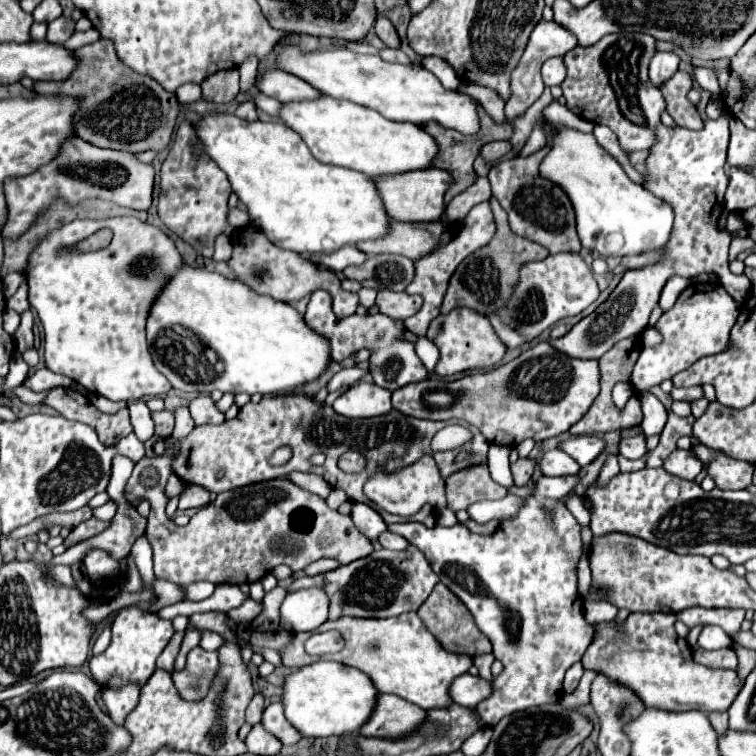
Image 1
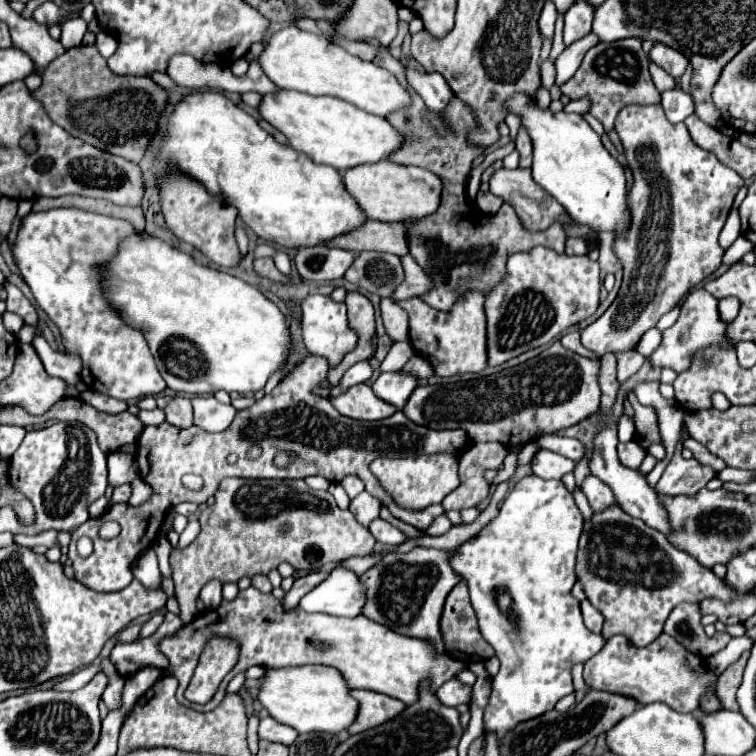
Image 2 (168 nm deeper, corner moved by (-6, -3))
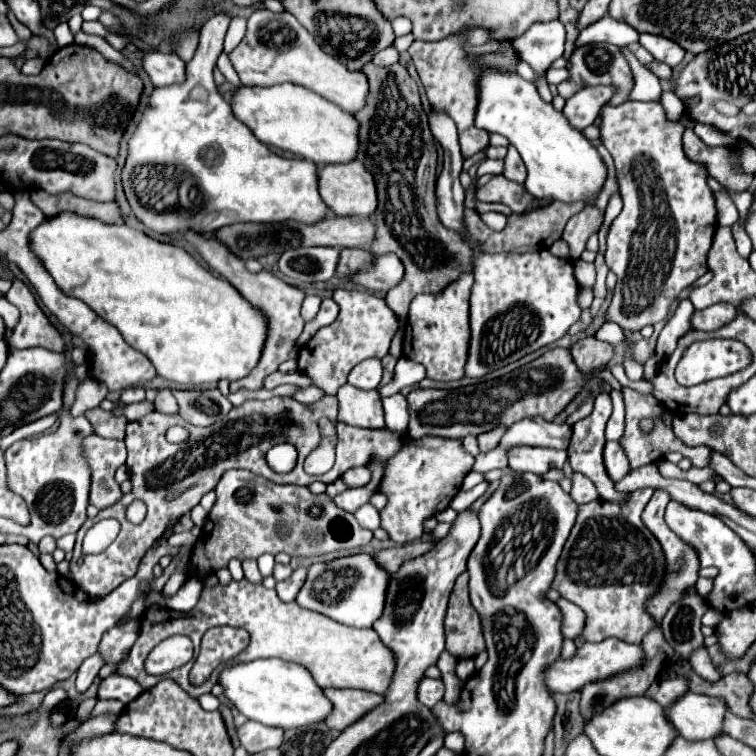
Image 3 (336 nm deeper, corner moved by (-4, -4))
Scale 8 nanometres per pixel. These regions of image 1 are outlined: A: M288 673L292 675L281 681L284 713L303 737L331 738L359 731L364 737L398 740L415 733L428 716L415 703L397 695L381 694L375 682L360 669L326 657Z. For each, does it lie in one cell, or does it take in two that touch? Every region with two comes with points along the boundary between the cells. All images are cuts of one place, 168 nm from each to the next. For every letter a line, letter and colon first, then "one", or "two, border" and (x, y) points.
A: two, border (380, 693), (371, 716), (359, 730)

